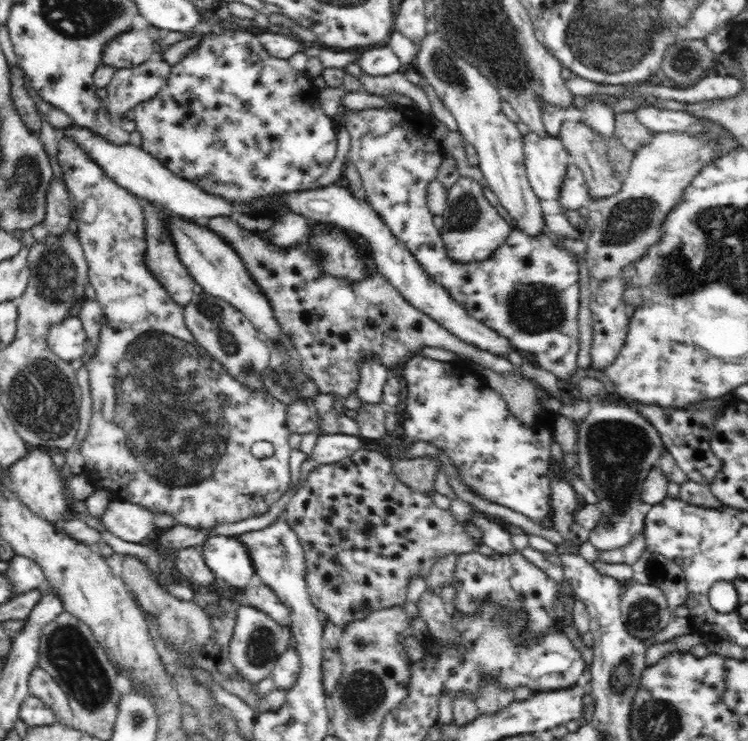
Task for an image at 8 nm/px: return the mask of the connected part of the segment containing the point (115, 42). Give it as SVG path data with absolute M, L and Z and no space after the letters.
M148 25L141 30L131 29L112 38L102 52L102 63L117 69L132 68L158 57L167 47L162 44L160 29Z

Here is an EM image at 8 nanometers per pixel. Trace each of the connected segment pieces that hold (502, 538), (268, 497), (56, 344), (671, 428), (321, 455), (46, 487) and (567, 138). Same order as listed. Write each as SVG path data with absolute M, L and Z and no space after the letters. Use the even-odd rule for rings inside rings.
M474 513L469 522L475 524L483 534L482 543L498 554L508 554L517 551L510 541L511 534L504 529L499 521L489 518L484 513Z
M64 135L58 142L58 160L62 166L63 181L67 184L69 193L74 200L77 211L77 236L88 263L88 280L95 288L96 300L104 309L104 324L100 330L100 342L96 352L85 370L89 371L90 394L92 398L92 416L86 438L79 449L84 458L84 470L88 481L95 488L108 489L114 498L130 501L144 506L152 511L166 513L172 516L176 524L186 525L195 529L212 528L222 522L238 522L264 514L288 488L290 488L290 452L292 448L288 443L291 432L286 424L286 405L272 397L266 391L248 389L242 381L234 379L230 372L218 360L208 358L203 350L196 344L191 330L184 320L184 307L174 302L168 291L159 283L159 280L147 270L143 261L146 250L146 226L144 225L143 201L136 195L123 189L110 178L101 166L89 158L88 154L75 142L74 139ZM267 440L274 447L272 456L258 459L252 455L250 448L254 442Z
M66 317L53 324L47 332L47 345L61 360L78 365L84 356L85 333L82 321L77 317Z
M610 393L610 395L616 398L618 402L623 402L626 406L640 412L650 422L661 436L666 450L676 459L676 463L684 470L688 479L710 486L713 478L722 470L722 460L711 450L709 436L717 414L724 410L725 405L711 406L701 410L674 409L652 404L636 403L628 399L622 399L616 393Z
M350 434L320 435L310 455L302 463L302 472L316 469L320 465L338 462L356 451L362 450L362 437Z
M30 447L29 451L12 466L9 466L9 477L12 479L10 489L18 495L18 499L26 504L30 511L36 513L50 523L60 519L66 519L71 515L71 508L66 502L64 491L62 491L62 481L58 474L58 467L54 465L54 460L46 449Z
M578 119L574 122L566 120L560 128L560 136L566 151L574 157L574 164L582 169L590 200L613 195L622 188L622 180L614 177L613 166L609 163L607 140L604 137Z

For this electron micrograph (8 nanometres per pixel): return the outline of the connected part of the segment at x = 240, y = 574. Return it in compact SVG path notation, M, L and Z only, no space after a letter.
M208 537L201 546L201 553L214 577L238 589L244 590L251 577L256 574L248 551L236 537Z

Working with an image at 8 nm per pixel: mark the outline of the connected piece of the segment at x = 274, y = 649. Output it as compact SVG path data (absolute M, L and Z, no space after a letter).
M241 605L237 610L235 628L229 643L232 665L248 681L258 683L271 676L277 658L291 646L290 638L292 638L290 627L281 626L258 608Z

